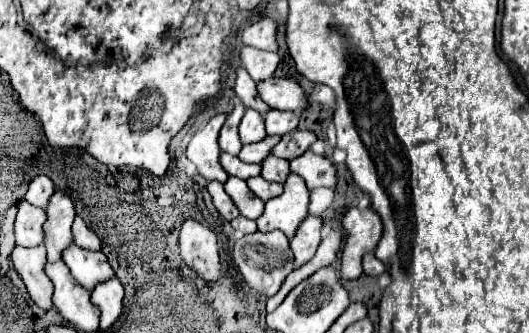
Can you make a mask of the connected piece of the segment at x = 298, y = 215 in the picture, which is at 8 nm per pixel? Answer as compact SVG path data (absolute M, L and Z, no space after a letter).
M289 173L285 181L283 195L265 203L263 215L257 219L259 231L279 229L289 239L295 235L299 223L307 217L307 203L309 203L309 189L299 175Z

